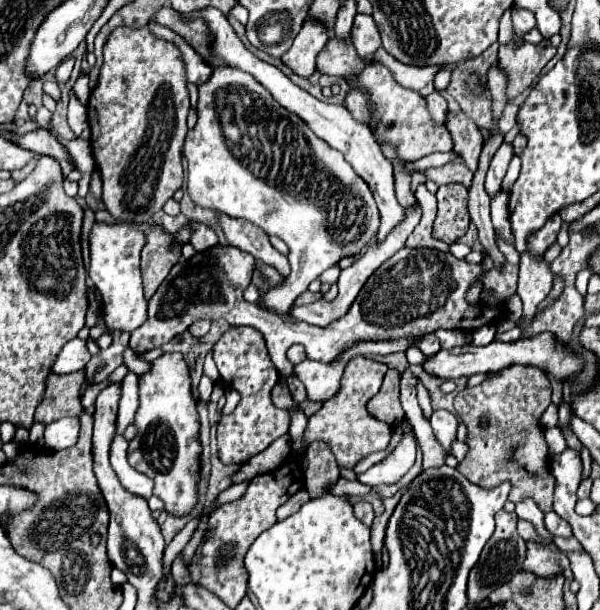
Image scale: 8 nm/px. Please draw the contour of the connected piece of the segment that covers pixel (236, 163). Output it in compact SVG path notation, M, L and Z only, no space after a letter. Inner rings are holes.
M217 67L211 79L199 87L197 107L197 125L185 139L189 195L201 207L217 209L233 219L245 219L267 235L277 235L287 243L291 275L283 285L267 291L259 301L261 307L287 315L293 301L307 291L307 285L325 269L367 249L379 229L375 199L367 183L353 171L353 167L349 167L349 163L343 161L343 155L317 139L297 115L285 111L285 107L281 107L249 73L231 67Z

